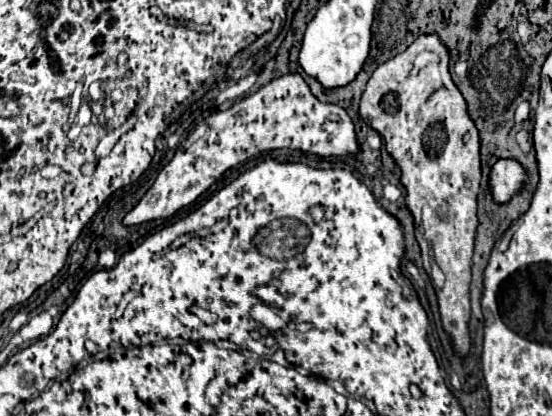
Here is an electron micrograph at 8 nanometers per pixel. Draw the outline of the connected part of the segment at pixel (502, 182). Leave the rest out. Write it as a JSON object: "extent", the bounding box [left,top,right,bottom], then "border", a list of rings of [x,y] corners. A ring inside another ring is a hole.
{"extent":[489,159,525,203],"border":[[[499,159],[493,165],[489,185],[493,189],[493,199],[497,203],[507,203],[525,183],[523,167],[513,159]]]}

